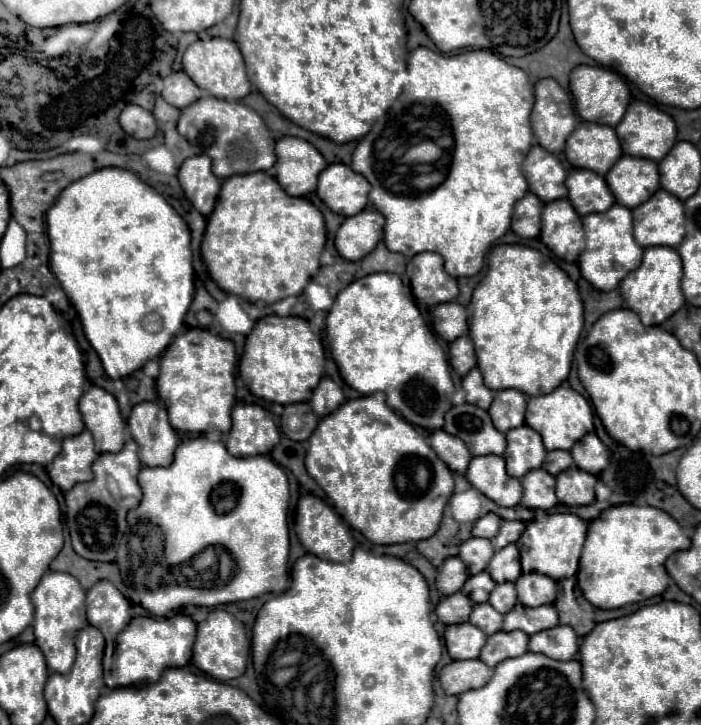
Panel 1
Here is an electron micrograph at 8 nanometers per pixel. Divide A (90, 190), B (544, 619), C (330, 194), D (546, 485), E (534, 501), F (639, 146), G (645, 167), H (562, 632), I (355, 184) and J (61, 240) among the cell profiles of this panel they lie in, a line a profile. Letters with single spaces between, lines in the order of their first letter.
A J
B
C I
D E
F
G
H

